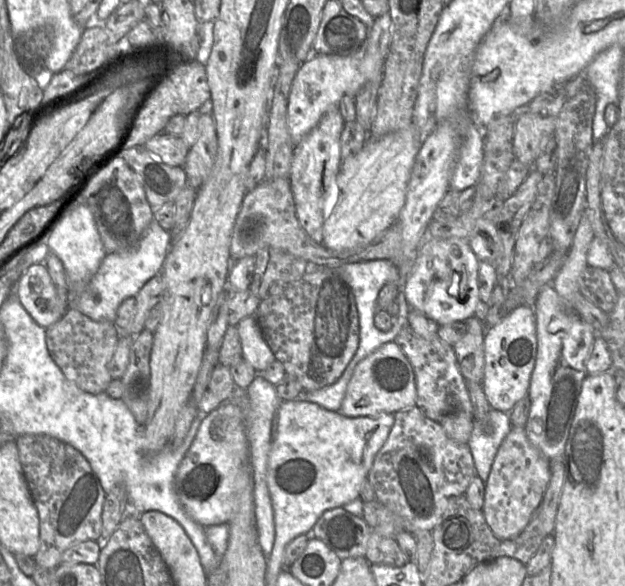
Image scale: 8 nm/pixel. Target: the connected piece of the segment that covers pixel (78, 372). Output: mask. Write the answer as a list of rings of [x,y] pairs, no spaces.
[[[70,309],[64,316],[46,330],[48,351],[66,378],[90,394],[105,392],[112,381],[109,363],[120,338],[120,330],[115,323],[94,321],[78,310]]]

